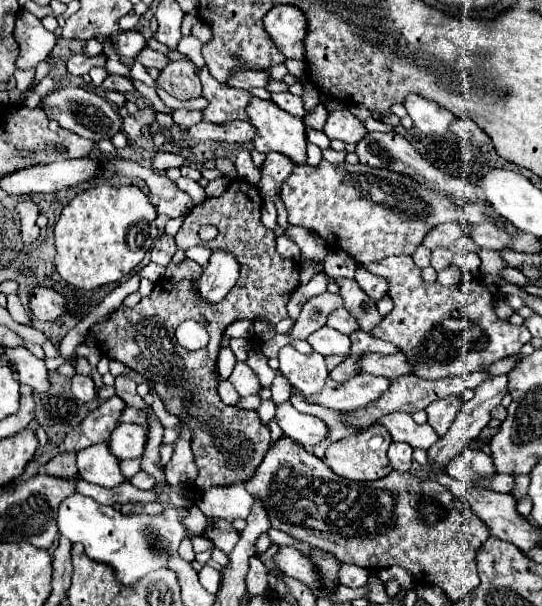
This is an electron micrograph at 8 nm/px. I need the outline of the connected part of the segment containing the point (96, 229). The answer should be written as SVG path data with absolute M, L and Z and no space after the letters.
M97 185L75 195L61 211L55 223L55 269L63 281L77 289L95 289L109 283L117 283L125 279L147 255L151 243L157 237L157 227L149 225L157 217L155 207L149 203L147 195L139 187L111 187L111 185Z

